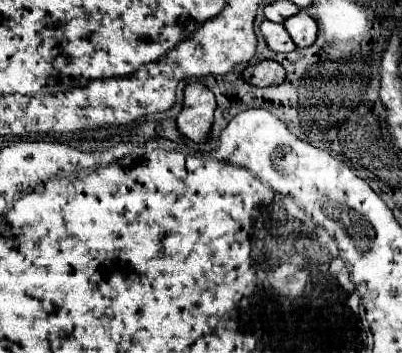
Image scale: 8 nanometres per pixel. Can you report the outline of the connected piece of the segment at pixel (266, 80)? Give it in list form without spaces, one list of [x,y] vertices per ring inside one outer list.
[[[261,61],[257,65],[249,65],[243,71],[243,79],[257,87],[279,85],[281,81],[285,81],[285,69],[277,61]]]

